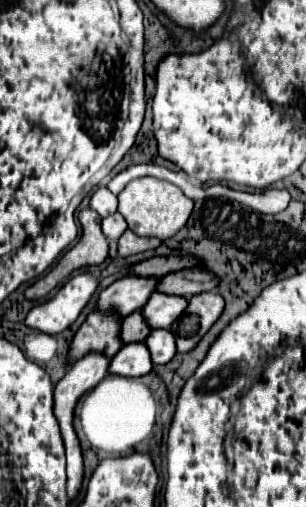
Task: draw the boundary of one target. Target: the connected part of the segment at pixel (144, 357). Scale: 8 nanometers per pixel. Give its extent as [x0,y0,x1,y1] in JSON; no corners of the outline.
[109,343,153,377]

